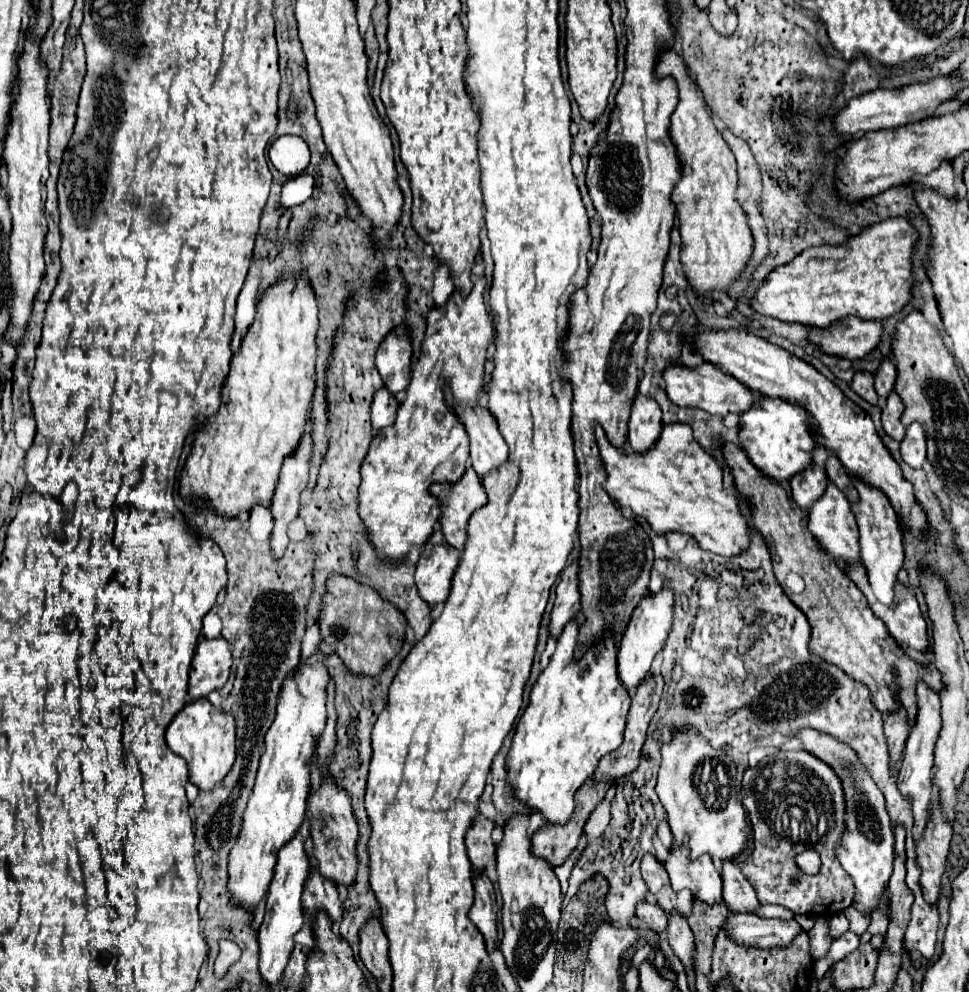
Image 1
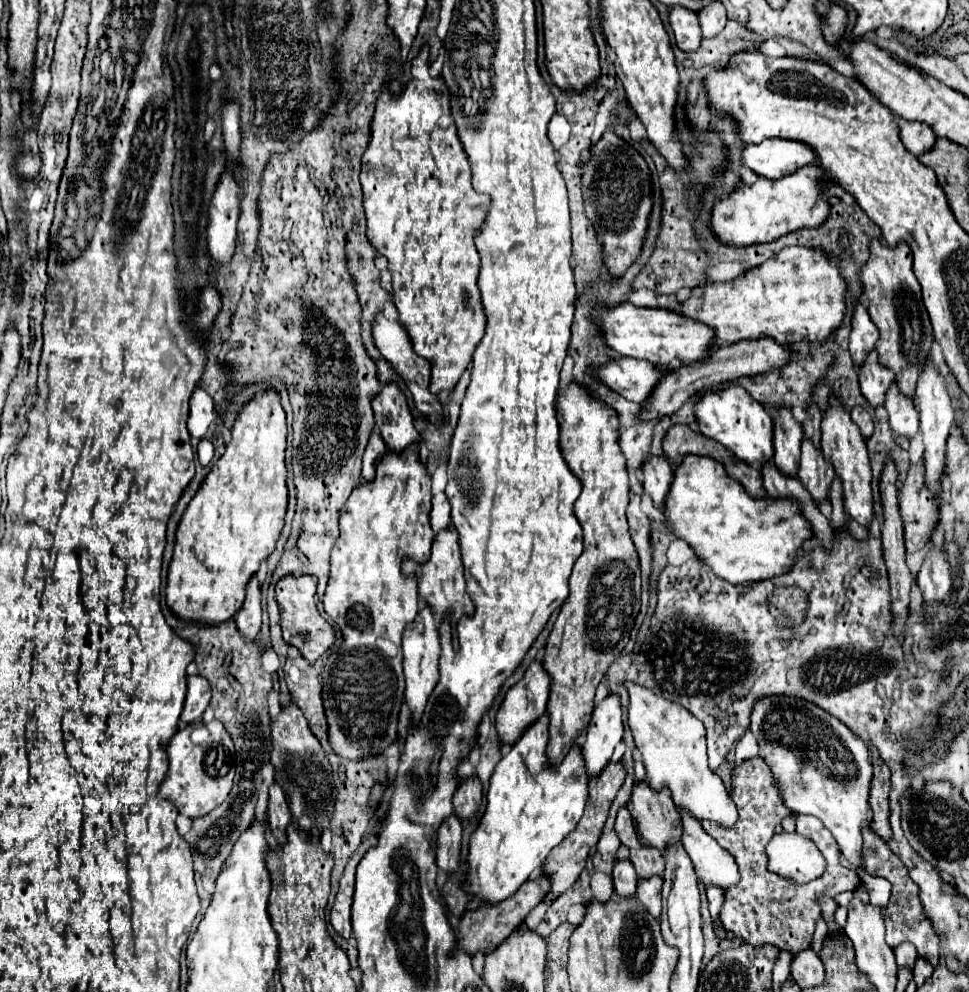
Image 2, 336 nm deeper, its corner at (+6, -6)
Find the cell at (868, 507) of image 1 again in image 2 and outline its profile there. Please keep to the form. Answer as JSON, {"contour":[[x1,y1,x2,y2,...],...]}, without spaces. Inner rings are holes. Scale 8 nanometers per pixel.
{"contour":[[832,398,830,408,822,420,822,454,834,466,836,474,842,480,842,502,844,512,862,526,870,526,874,516,874,498,872,498,872,468,868,460,868,450,864,436,858,426,850,420,850,414]]}

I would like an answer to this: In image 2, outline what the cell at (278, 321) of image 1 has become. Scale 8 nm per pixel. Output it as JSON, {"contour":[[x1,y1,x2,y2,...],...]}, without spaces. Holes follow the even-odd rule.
{"contour":[[268,388,260,394,254,394,238,412,232,428,232,440,226,444,226,452,212,464,208,476,200,484,196,496,186,506,176,528,174,554,168,568,166,602,180,618,198,620,204,624,218,624,232,618,240,610,236,614,238,630,250,640,258,636,262,616,262,588,252,574,258,572,260,562,274,550,284,528,284,516,288,508,286,436,286,412,280,404,278,390]]}

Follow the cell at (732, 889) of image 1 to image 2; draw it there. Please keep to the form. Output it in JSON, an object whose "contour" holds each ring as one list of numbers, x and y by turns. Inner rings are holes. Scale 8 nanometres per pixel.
{"contour":[[680,810,680,814,682,814,682,826,684,826,682,846,688,852,700,882,704,886,718,886,722,890,736,886,740,882,740,872,738,872,738,866,736,866,736,860,732,858,732,854,728,854,720,844,716,844,716,840,706,834,706,830,702,828,700,822,696,822,696,818,692,818,690,814,684,814,684,810]]}

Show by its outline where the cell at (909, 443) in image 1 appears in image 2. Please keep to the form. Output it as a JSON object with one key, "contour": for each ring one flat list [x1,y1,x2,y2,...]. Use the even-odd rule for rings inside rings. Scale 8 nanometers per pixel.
{"contour":[[892,384,892,390,888,390,888,400,884,402,888,416,890,416,890,428,898,436,906,436,912,440,918,432,918,410,912,400,904,398,896,384]]}

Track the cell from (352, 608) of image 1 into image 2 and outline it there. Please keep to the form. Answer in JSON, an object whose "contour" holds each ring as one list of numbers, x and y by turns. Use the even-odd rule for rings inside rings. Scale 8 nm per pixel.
{"contour":[[286,576,276,584,276,600,280,606,280,624,284,640,290,646,296,646,308,662,316,662,336,642,334,628,322,618,316,606,316,580,316,576]]}

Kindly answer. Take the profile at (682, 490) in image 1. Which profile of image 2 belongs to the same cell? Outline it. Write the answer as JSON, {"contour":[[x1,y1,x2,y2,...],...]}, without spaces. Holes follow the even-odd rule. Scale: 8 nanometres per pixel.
{"contour":[[648,456,642,464,642,474,644,492,652,496,656,508,662,508,668,530,686,540,698,560,726,582,742,584,782,574,792,566,794,552,812,536,796,502,772,502,772,498,752,500,744,486,730,478,724,466,712,458,684,456,674,468,672,480,672,466,666,456]]}

